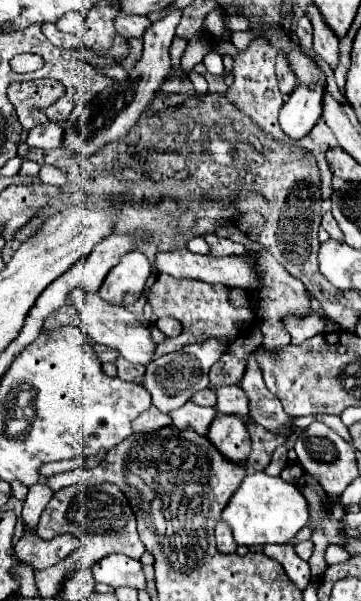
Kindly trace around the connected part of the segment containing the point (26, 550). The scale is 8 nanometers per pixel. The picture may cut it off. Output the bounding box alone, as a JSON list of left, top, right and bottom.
[16,530,76,568]

